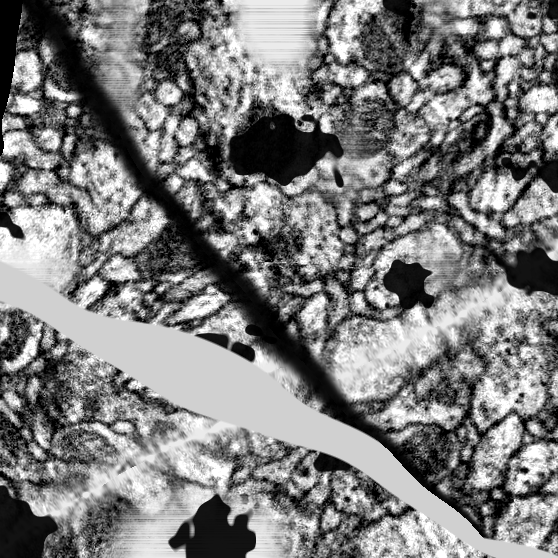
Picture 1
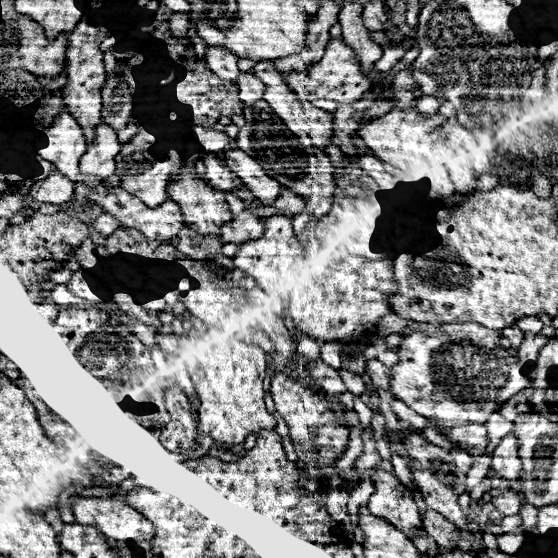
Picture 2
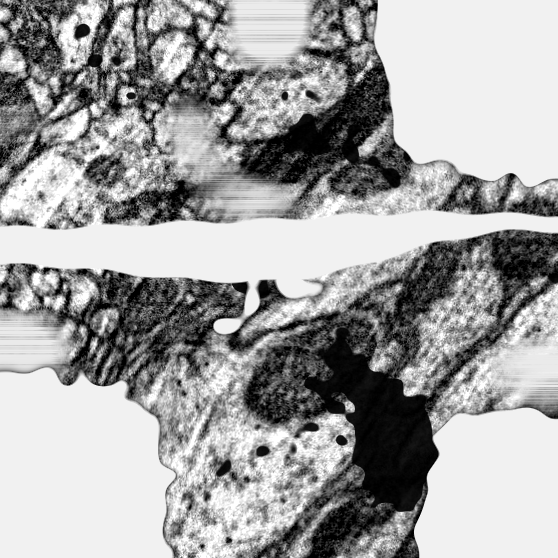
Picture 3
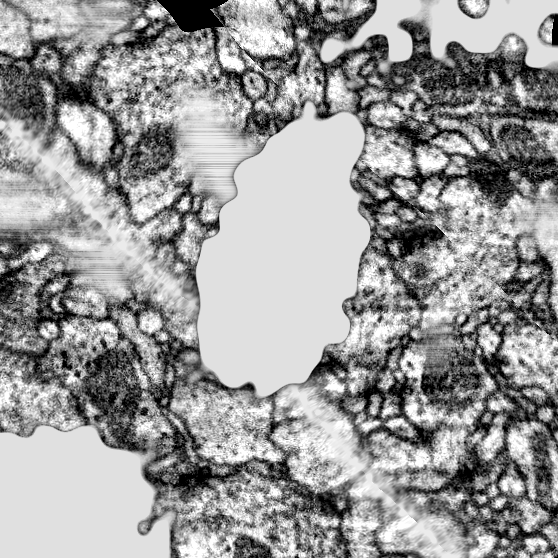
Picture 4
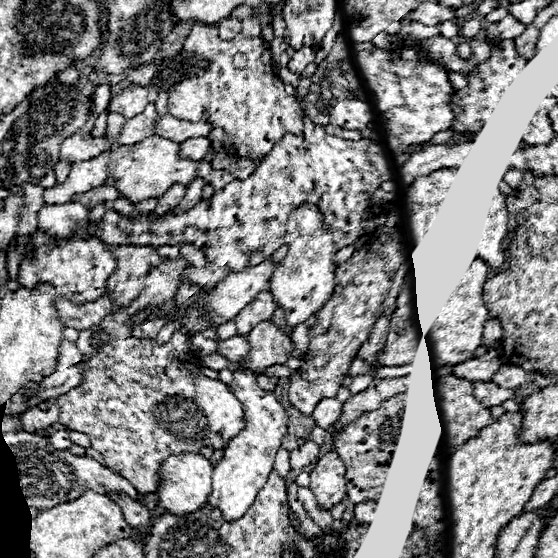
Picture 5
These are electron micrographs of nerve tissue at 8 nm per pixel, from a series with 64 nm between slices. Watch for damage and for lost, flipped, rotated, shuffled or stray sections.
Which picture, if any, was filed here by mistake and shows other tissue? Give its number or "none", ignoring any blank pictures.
3

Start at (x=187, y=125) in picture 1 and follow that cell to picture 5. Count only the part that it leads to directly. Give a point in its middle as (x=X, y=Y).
(x=197, y=148)

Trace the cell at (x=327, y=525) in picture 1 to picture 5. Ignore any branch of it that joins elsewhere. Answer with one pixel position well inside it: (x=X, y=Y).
(x=368, y=512)

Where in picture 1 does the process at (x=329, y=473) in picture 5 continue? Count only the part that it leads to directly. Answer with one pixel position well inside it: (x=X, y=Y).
(x=306, y=473)

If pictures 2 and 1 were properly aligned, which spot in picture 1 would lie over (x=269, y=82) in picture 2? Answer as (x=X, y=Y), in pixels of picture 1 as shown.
(x=108, y=251)

